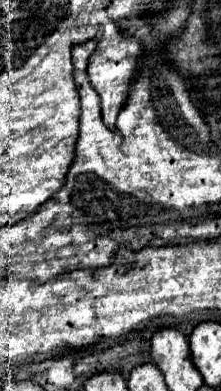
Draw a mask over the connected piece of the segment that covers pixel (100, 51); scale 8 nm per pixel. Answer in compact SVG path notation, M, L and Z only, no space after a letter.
M111 19L105 22L103 29L102 40L96 46L94 54L90 56L90 64L88 64L88 76L92 80L94 90L100 94L100 104L102 104L102 114L104 114L104 122L108 128L114 128L116 116L120 112L120 108L126 102L128 96L128 86L130 86L130 78L134 78L136 70L138 70L138 54L140 52L140 44L132 38L124 38L122 36L122 28L115 25Z

